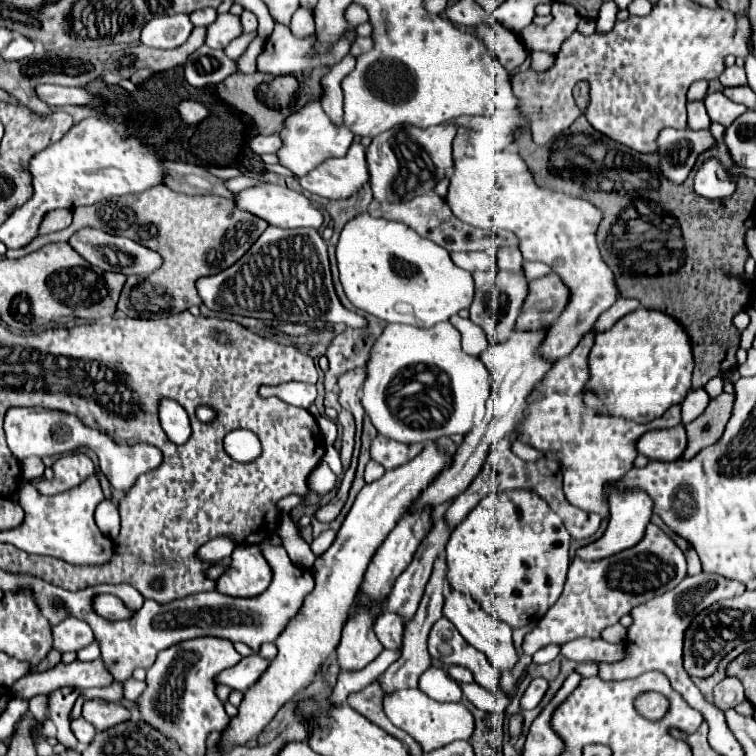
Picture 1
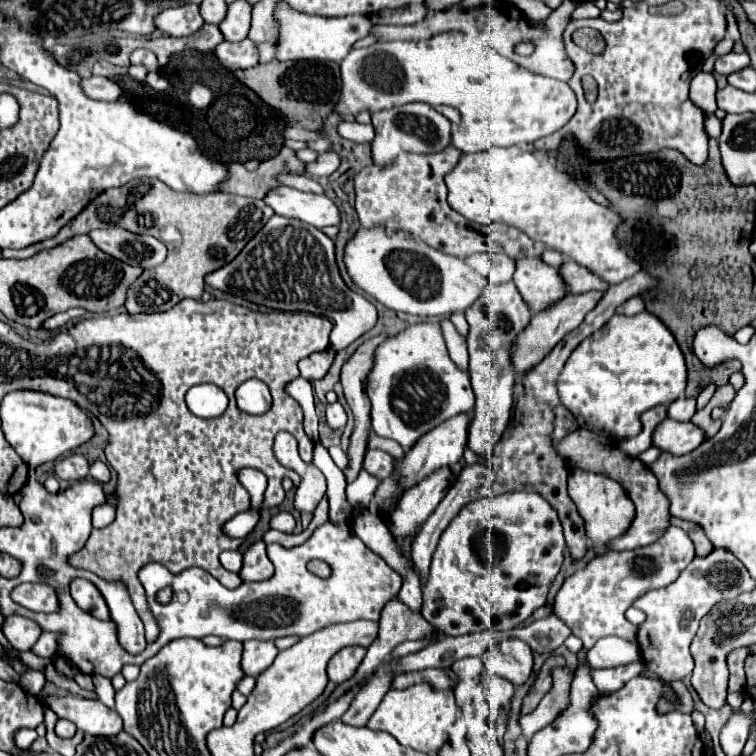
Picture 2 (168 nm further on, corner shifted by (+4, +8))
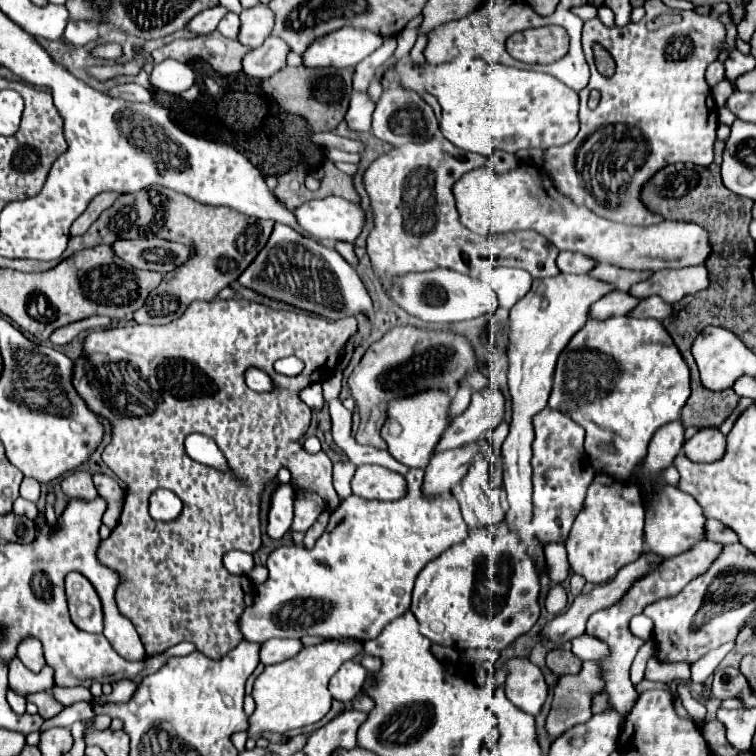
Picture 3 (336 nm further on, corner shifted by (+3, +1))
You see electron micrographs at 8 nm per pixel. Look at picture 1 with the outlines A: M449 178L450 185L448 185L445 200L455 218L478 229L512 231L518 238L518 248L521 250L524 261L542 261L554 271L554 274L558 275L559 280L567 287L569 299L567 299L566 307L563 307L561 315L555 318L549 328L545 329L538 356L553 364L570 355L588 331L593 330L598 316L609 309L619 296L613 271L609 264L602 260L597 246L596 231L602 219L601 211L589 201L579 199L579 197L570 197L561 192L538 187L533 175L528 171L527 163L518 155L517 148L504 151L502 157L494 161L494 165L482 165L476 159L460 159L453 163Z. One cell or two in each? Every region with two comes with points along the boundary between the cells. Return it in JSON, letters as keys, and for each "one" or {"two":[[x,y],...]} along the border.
{"A":"one"}

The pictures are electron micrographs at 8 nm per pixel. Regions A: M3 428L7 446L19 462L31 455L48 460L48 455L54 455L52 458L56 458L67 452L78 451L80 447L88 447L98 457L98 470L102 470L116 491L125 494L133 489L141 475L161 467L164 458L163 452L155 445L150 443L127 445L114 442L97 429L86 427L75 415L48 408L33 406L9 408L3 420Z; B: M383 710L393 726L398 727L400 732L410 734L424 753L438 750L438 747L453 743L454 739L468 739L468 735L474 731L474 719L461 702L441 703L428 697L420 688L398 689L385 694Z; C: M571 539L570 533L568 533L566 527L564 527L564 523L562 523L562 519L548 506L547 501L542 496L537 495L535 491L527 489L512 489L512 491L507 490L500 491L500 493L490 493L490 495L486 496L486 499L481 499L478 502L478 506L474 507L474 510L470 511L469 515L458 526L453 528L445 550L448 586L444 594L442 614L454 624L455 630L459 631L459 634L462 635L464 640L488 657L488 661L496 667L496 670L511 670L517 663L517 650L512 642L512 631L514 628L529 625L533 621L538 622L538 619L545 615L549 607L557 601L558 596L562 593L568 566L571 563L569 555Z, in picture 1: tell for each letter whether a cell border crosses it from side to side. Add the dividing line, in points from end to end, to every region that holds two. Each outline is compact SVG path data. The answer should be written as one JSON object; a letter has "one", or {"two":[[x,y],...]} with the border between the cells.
{"A":"one","B":"one","C":{"two":[[448,585],[468,593],[496,618],[505,622],[512,630]]}}

